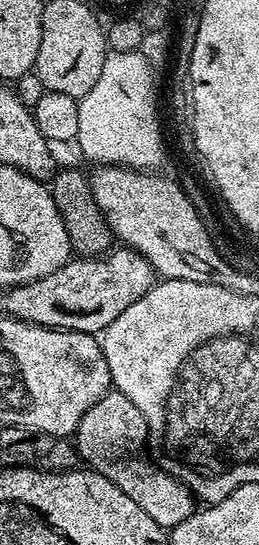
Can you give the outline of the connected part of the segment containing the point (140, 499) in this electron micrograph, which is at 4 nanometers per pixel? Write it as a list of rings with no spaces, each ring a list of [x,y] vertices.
[[[112,389],[89,409],[82,417],[74,432],[74,446],[79,452],[79,458],[98,475],[105,475],[110,482],[116,483],[130,501],[134,501],[145,511],[154,522],[165,529],[177,527],[182,521],[186,521],[194,510],[194,496],[183,483],[179,483],[172,475],[153,465],[146,458],[146,444],[148,442],[148,426],[138,413],[134,401],[130,401],[121,391]]]

